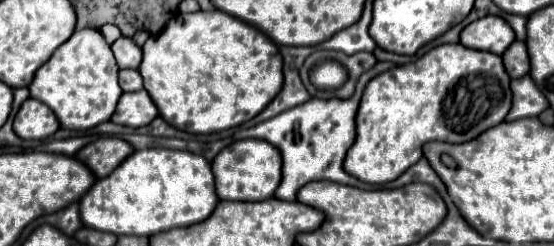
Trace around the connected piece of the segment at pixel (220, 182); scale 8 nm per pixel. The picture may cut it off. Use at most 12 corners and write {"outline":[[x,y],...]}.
{"outline":[[241,139],[213,159],[225,201],[273,197],[281,153],[263,139]]}

